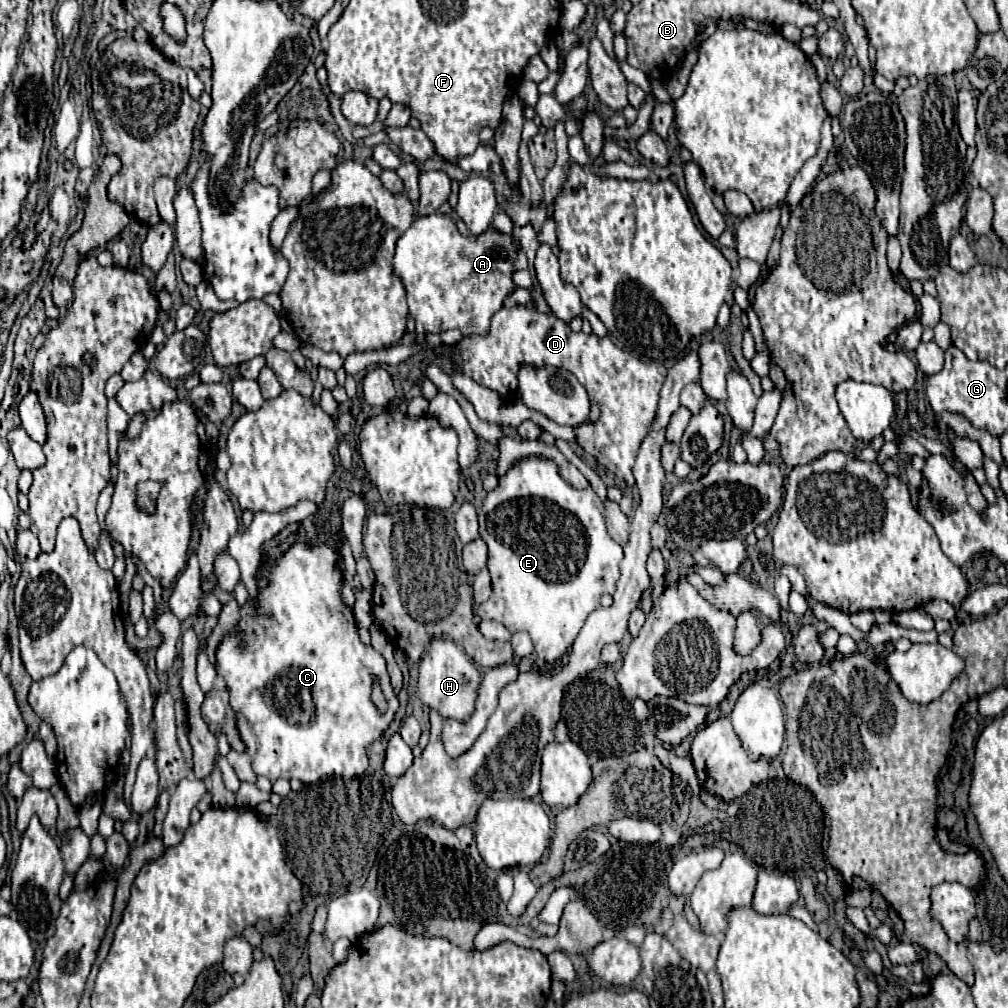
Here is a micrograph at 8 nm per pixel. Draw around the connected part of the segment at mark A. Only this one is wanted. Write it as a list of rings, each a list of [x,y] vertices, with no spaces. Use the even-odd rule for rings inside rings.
[[[432,213],[418,217],[410,229],[396,241],[394,253],[394,273],[402,279],[406,287],[408,313],[416,321],[418,333],[444,333],[448,329],[460,329],[464,335],[486,335],[490,331],[492,315],[502,307],[504,297],[514,289],[512,271],[518,243],[510,237],[494,231],[492,227],[478,237],[464,237],[458,233],[450,215]]]

